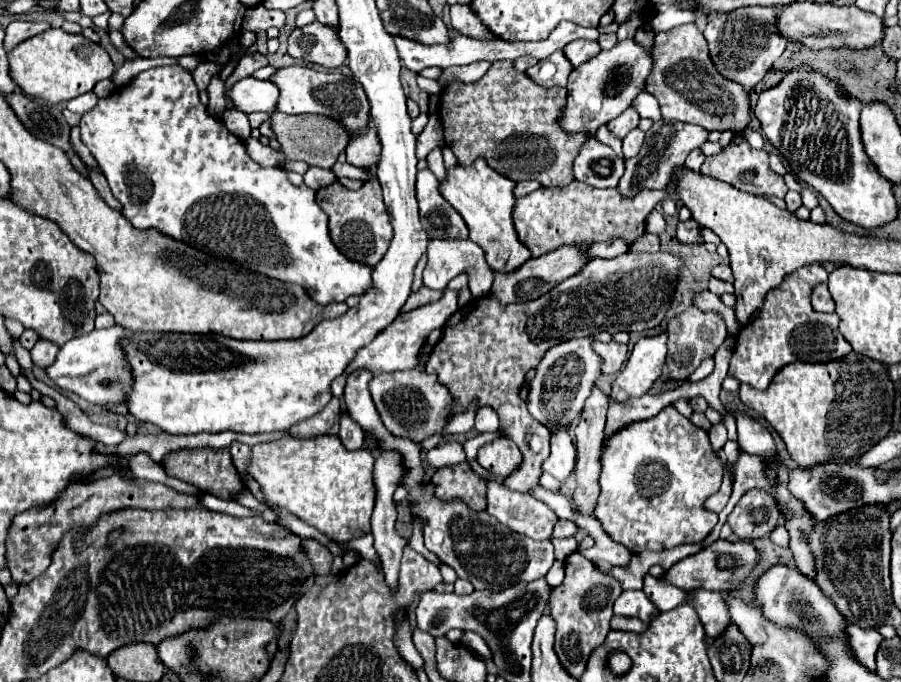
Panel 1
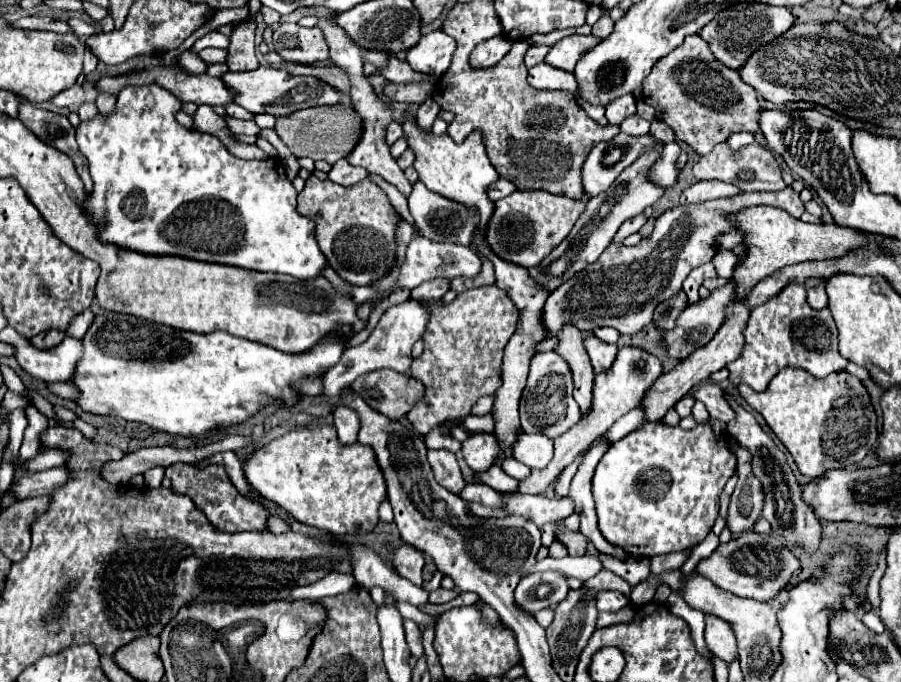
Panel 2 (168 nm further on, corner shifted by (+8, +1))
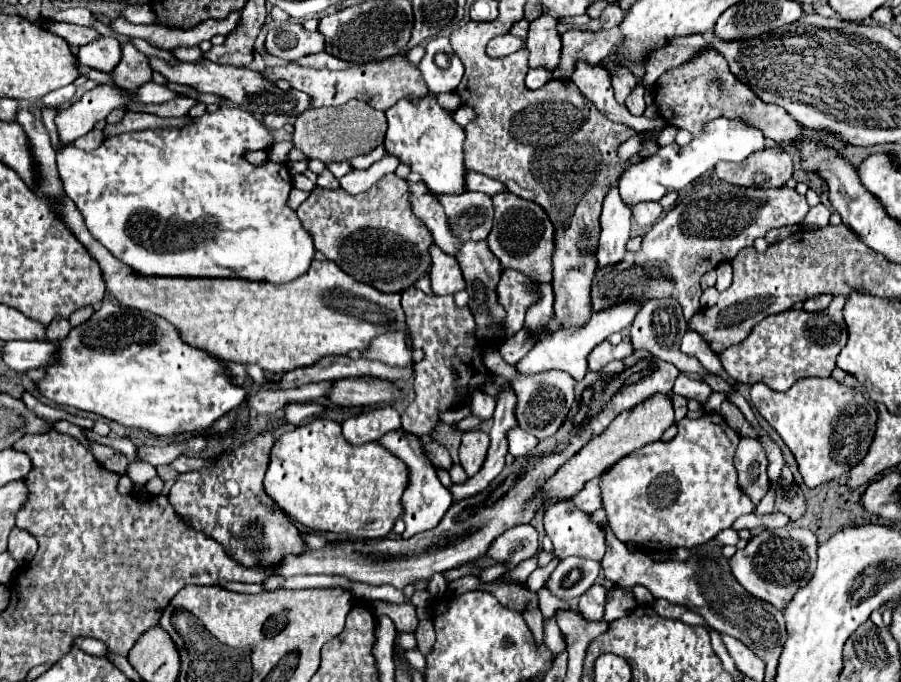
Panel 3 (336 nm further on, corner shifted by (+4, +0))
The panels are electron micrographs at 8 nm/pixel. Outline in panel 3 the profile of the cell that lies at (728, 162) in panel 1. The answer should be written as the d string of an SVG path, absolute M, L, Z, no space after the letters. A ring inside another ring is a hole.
M764 148L748 156L742 166L720 162L716 176L744 188L780 188L792 178L792 158L782 148Z

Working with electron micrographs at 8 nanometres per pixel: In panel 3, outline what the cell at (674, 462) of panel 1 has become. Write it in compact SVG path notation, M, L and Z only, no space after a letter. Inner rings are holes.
M704 414L698 420L684 418L678 422L678 434L672 440L656 440L612 464L600 476L600 490L608 526L616 538L632 542L642 552L670 552L680 546L692 548L712 540L720 530L730 528L736 518L754 512L752 502L744 496L744 492L740 492L736 482L732 458L738 440L738 432L734 432L720 414Z

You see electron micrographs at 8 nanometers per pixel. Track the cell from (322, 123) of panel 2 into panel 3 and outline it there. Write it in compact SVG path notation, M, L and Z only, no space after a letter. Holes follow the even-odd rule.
M350 100L342 106L330 106L330 108L310 108L304 114L300 114L294 122L292 142L298 150L306 154L306 158L328 162L342 162L352 160L358 154L368 154L378 144L384 142L384 112L374 110L370 104L364 104L360 100Z

